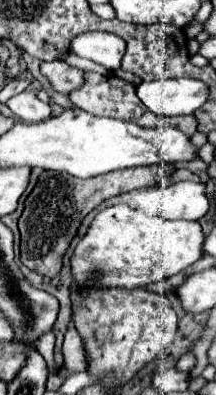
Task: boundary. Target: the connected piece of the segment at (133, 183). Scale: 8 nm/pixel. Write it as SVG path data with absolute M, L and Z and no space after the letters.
M173 165L121 169L121 171L97 175L91 179L77 179L69 175L61 177L51 171L43 171L39 175L37 187L31 191L31 195L25 201L25 211L19 223L21 225L21 263L47 279L53 279L61 271L61 259L87 213L91 213L99 203L103 203L109 197L115 197L125 191L157 185L157 177L171 179L171 173L173 173Z

